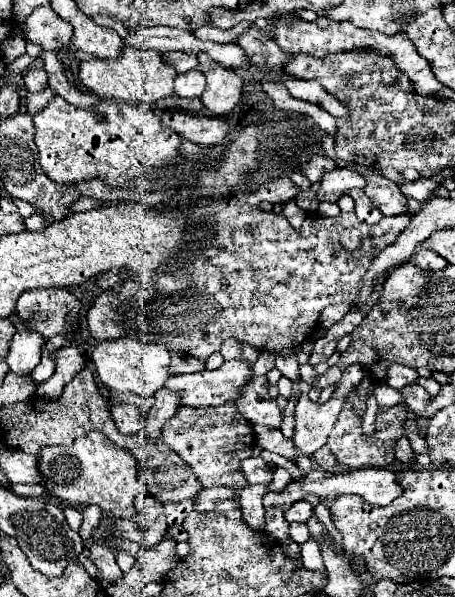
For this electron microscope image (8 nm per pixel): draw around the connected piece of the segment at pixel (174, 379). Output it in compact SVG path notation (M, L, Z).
M226 361L216 371L202 371L190 375L172 375L166 381L170 391L180 391L182 405L210 407L234 401L240 389L254 379L252 365L248 361Z

